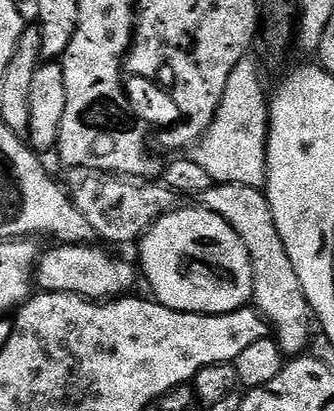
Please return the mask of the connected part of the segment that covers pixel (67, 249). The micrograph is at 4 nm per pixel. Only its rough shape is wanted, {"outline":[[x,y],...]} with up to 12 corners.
{"outline":[[91,244],[53,246],[34,269],[43,293],[129,294],[135,262]]}

